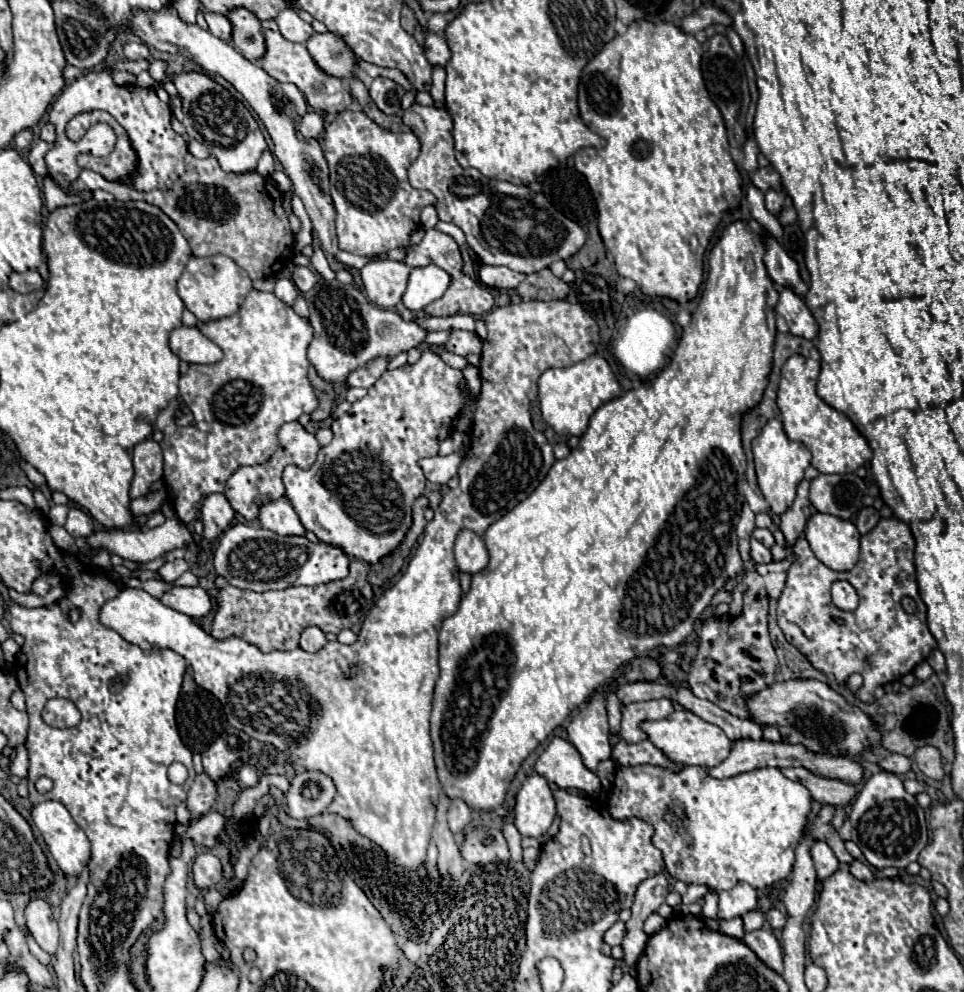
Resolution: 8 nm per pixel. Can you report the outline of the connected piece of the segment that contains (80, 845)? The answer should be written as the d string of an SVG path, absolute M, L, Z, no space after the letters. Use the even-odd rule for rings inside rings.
M46 800L46 802L40 802L32 808L32 820L38 826L50 854L54 856L58 866L64 870L64 874L78 876L78 872L82 872L84 864L90 860L90 842L88 842L84 830L70 816L68 808L58 800Z

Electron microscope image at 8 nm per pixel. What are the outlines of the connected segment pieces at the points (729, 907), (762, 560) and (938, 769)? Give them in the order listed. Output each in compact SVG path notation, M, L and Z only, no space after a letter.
M738 882L734 888L730 888L730 890L720 894L718 918L742 916L742 914L754 910L756 904L758 904L756 890L750 884L746 884L746 882Z
M752 538L752 560L756 562L756 564L768 564L768 562L772 562L774 558L772 558L772 554L770 554L770 550L760 542L760 540L756 540L756 538Z
M920 748L916 754L916 764L920 768L920 772L926 778L932 780L942 780L944 778L944 768L942 768L942 760L940 760L940 752L936 748Z

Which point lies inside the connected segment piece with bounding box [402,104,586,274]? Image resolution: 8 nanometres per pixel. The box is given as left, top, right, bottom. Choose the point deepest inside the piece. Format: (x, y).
(506, 225)

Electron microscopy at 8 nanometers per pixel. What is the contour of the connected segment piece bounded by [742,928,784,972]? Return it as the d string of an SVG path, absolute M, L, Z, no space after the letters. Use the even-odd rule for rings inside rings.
M760 928L754 932L748 932L742 940L746 940L746 944L750 944L750 948L754 948L756 956L764 962L770 964L770 968L774 968L776 972L782 972L782 944L778 942L778 938L774 936L774 932L770 928Z

